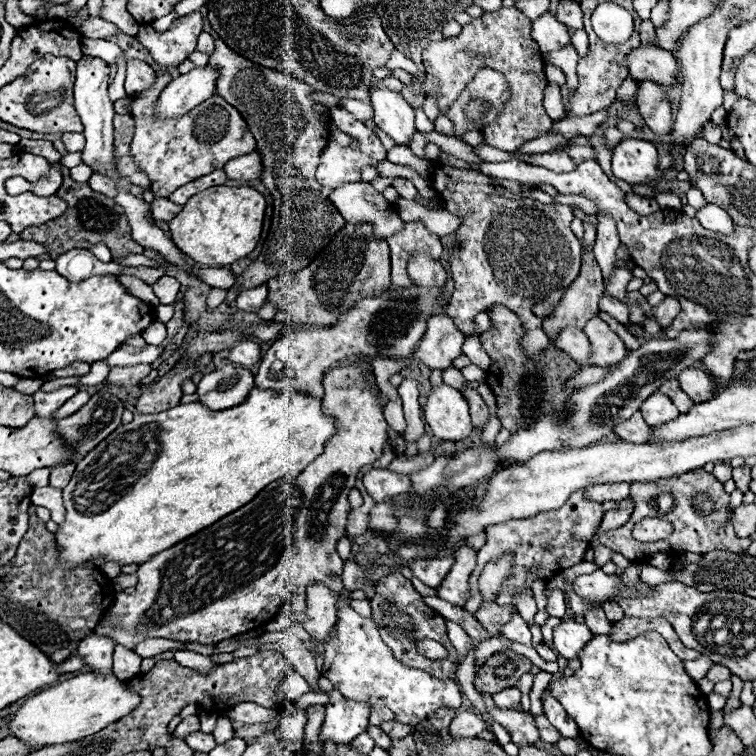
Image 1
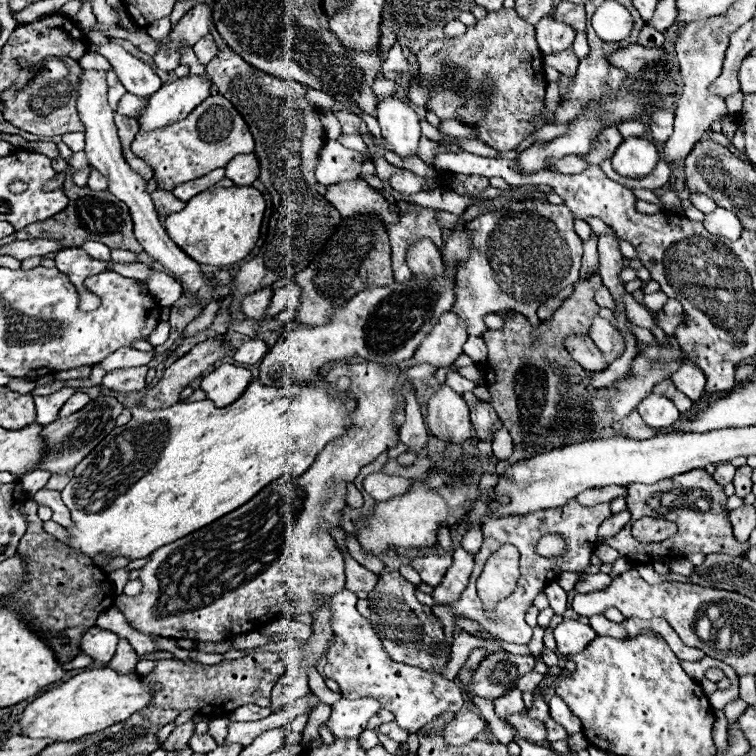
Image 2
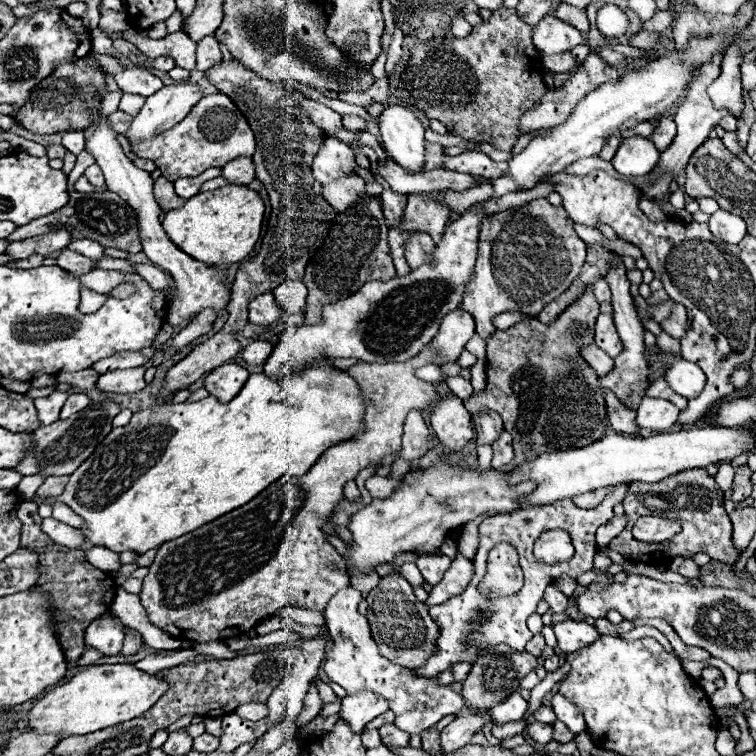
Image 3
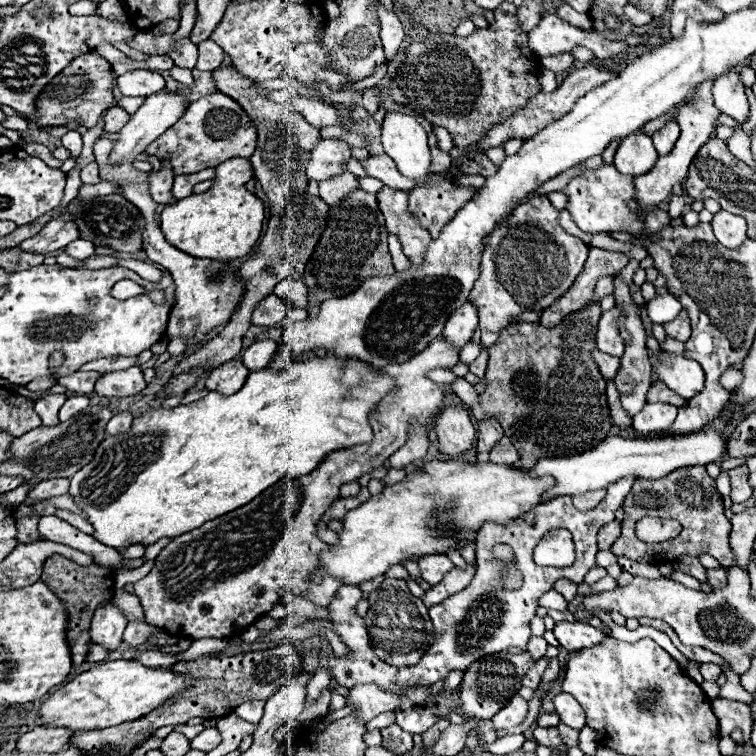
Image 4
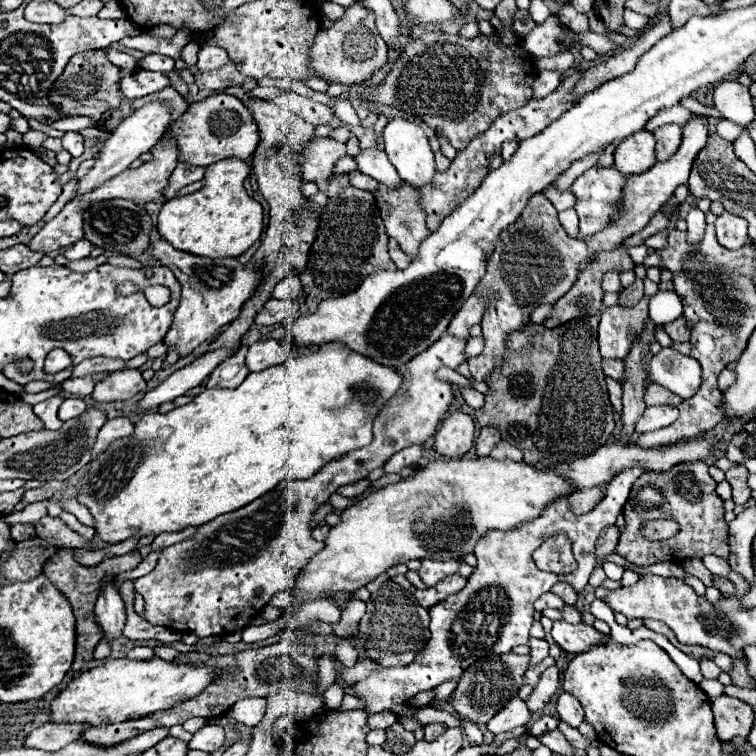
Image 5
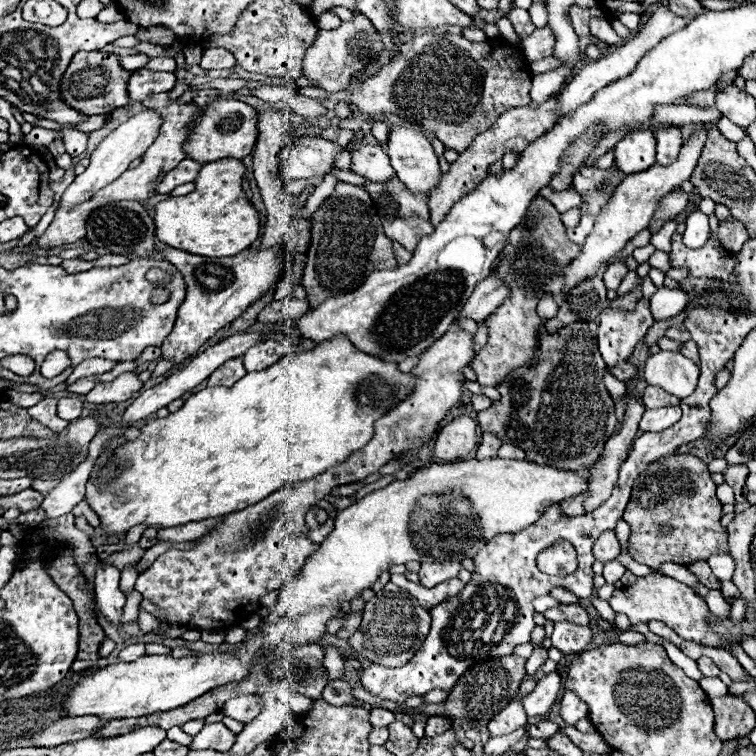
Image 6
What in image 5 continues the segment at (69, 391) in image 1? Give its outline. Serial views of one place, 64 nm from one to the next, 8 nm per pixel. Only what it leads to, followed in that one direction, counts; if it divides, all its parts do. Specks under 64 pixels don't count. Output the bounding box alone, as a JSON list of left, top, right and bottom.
[34,396,64,430]

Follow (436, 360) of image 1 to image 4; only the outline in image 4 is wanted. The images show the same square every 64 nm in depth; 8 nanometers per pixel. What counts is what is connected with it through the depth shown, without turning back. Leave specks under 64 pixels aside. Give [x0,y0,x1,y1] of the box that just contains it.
[442,304,478,350]

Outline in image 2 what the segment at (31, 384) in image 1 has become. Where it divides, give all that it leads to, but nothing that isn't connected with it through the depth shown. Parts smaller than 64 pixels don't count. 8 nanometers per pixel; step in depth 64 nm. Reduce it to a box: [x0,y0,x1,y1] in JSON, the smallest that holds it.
[6,378,36,394]

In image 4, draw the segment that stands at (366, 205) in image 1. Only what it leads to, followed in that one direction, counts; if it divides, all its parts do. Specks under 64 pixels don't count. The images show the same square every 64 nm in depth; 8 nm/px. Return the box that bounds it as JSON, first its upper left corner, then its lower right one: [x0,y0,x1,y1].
[320,172,358,206]

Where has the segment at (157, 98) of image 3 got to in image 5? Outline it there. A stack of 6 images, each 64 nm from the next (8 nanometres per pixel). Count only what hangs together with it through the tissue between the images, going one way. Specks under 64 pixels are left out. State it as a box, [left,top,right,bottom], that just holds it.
[78,100,172,196]

